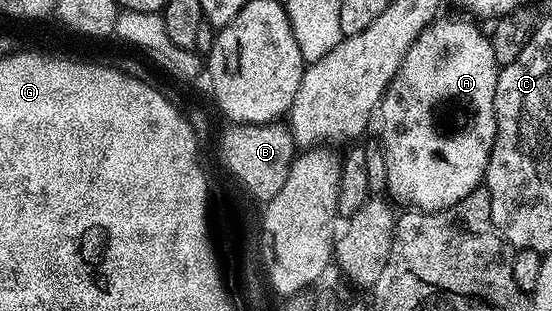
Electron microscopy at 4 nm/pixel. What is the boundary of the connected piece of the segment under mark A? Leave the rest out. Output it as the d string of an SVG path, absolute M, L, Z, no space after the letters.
M444 18L431 22L424 32L420 32L380 103L380 145L388 168L386 189L391 199L399 198L407 202L407 207L419 210L443 210L456 204L456 200L464 200L468 192L483 185L496 136L494 97L500 67L492 56L490 39L473 26L473 21Z

